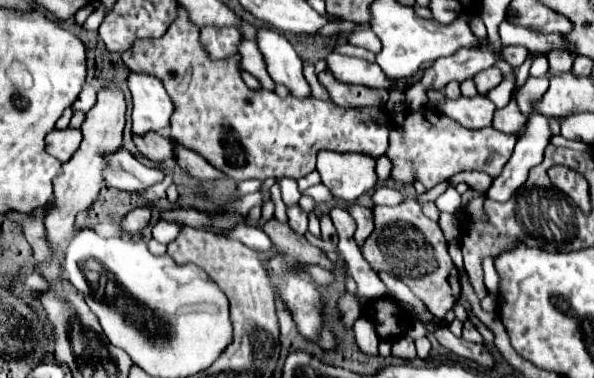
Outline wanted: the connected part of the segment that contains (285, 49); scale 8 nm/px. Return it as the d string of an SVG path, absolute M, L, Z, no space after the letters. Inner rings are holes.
M258 28L258 48L268 66L268 74L276 84L284 84L298 100L310 98L310 86L302 74L302 60L292 44L272 28Z

